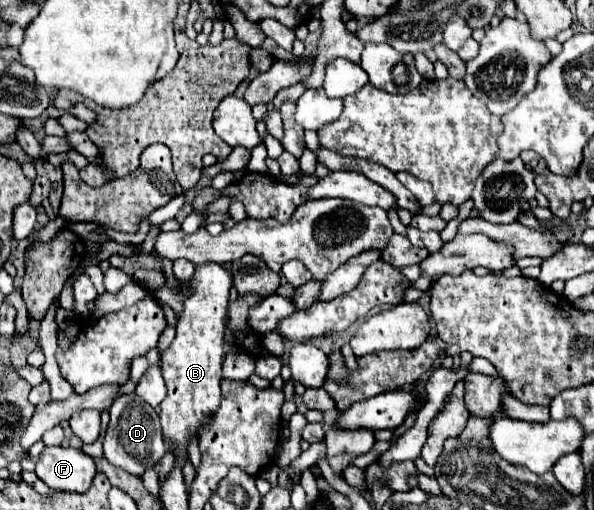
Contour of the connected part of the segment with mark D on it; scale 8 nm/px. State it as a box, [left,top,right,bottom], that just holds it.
[104,394,166,476]

